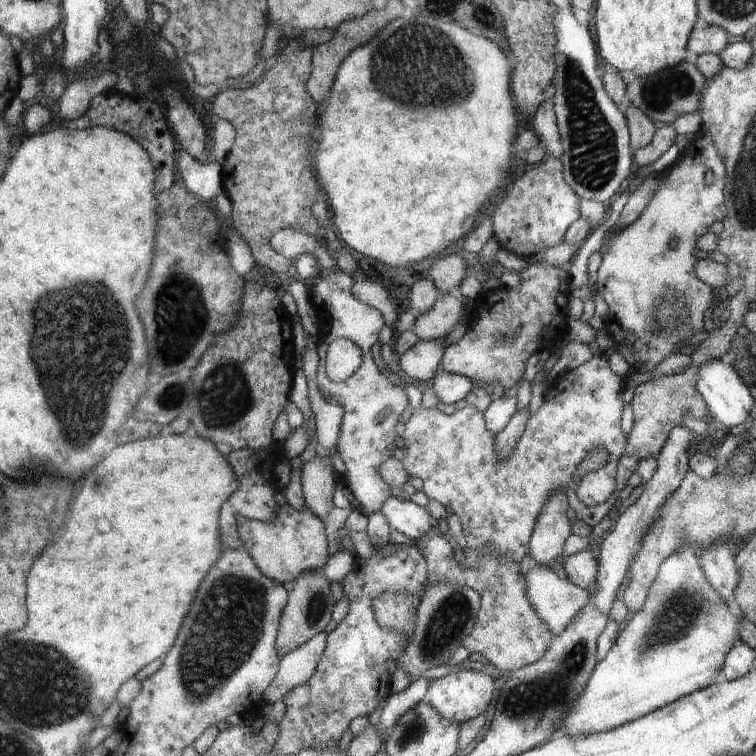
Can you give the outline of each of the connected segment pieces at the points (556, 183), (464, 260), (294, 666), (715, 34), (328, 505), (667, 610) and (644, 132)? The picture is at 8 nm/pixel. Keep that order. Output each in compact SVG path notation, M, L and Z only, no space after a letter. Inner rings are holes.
M548 156L545 162L527 170L515 182L506 188L505 196L496 210L491 211L494 221L494 236L499 240L501 248L525 258L536 256L547 248L553 248L565 241L569 227L581 220L582 198L569 186L564 176L564 164L560 157ZM511 208L527 208L525 226L519 222L511 222Z
M453 254L431 263L426 275L444 293L456 293L465 276L471 259L466 254Z
M325 633L314 636L305 646L289 652L282 658L280 670L271 686L264 694L264 705L269 707L277 700L284 700L285 696L293 690L307 684L315 672L319 661L325 654L329 635Z
M697 18L687 38L688 57L692 59L705 53L718 55L729 41L730 37L719 26L707 24L705 20Z
M335 449L317 455L311 462L303 464L301 484L306 508L315 516L327 522L327 514L337 508L333 502L336 491L335 468L331 464L331 456Z
M689 544L681 546L679 550L675 550L675 554L667 556L659 565L658 573L652 578L648 588L643 607L628 616L609 652L602 659L598 659L588 683L585 684L585 692L561 718L561 731L558 734L579 738L593 732L612 730L673 700L704 689L715 674L722 672L725 654L740 640L737 634L739 617L731 614L729 606L707 584L697 562L697 551Z
M621 98L621 102L618 104L618 109L623 113L625 117L625 124L629 128L629 144L631 150L637 150L637 148L643 148L651 142L655 127L654 122L649 120L645 114L641 114L631 102L629 98Z

